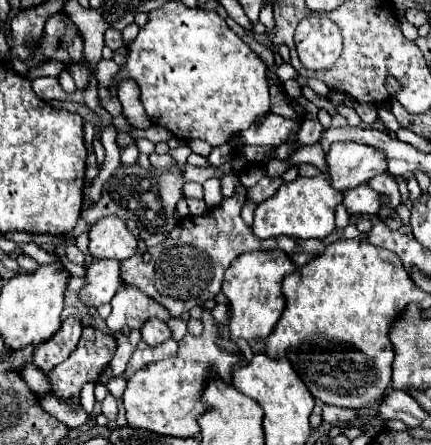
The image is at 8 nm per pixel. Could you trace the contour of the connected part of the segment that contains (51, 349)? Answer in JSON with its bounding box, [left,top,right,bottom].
[33,317,81,371]

